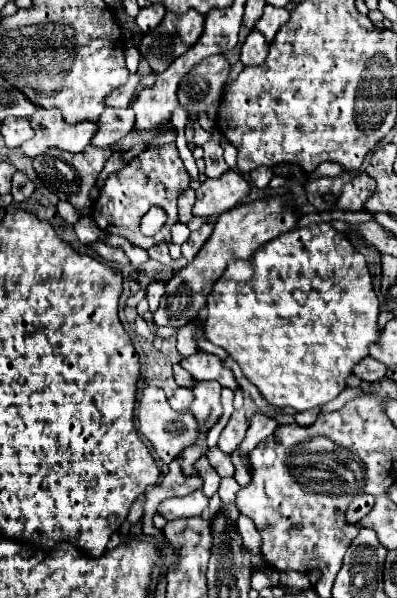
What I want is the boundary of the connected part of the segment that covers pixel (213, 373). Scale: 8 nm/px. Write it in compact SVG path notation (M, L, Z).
M197 350L193 356L183 358L181 366L197 380L217 380L221 386L227 386L227 388L237 386L233 372L229 368L225 368L223 360L215 354Z

